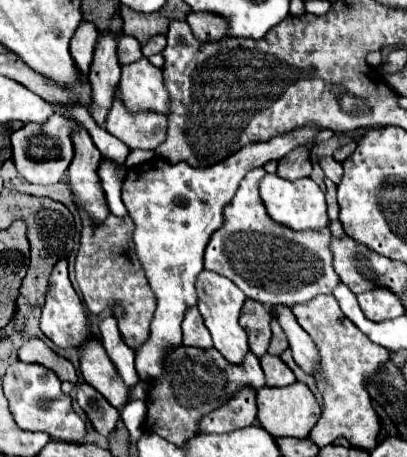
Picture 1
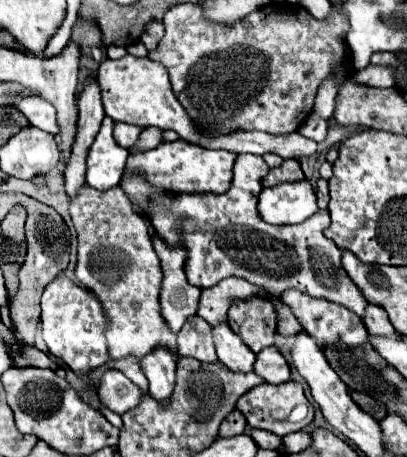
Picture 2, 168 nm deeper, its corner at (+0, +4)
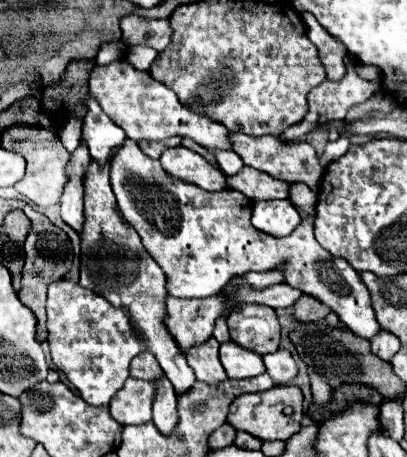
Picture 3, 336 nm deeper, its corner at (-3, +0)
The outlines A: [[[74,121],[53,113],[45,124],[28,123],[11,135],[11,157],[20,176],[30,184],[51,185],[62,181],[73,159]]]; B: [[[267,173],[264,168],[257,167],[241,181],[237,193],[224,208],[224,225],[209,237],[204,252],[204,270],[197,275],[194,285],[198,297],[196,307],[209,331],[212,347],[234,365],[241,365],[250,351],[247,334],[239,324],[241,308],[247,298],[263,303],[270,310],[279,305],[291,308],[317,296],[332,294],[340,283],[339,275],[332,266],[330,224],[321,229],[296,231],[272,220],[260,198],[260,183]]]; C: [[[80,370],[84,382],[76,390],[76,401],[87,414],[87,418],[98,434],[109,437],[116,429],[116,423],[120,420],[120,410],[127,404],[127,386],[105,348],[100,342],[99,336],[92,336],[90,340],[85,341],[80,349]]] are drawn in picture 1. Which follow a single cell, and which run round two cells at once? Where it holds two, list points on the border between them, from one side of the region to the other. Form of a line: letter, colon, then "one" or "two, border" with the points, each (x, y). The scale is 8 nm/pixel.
A: one
B: two, border (204, 269), (224, 275), (247, 297)
C: two, border (84, 382), (86, 381), (92, 385), (112, 407), (119, 411)

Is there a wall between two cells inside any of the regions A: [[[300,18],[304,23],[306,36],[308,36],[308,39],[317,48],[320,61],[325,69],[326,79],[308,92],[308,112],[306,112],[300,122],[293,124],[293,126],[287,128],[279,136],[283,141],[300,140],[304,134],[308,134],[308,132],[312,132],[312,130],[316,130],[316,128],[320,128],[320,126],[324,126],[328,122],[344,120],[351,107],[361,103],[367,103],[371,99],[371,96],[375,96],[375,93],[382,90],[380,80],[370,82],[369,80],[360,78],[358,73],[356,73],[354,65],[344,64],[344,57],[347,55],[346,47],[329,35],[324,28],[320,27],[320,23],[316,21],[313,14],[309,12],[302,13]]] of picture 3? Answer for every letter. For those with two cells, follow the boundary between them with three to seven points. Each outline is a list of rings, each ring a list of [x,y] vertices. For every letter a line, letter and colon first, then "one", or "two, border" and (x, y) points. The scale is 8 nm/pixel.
A: two, border (346, 65), (345, 71), (339, 79), (326, 79)

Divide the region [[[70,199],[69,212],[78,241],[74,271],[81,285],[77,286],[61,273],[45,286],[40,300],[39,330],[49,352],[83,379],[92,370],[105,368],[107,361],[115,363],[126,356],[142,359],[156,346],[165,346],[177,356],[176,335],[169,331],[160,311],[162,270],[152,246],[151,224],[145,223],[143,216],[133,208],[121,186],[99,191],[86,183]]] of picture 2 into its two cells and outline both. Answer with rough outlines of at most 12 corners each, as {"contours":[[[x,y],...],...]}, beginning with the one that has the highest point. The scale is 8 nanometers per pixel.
{"contours":[[[121,186],[70,199],[110,361],[177,356],[151,224]],[[64,273],[45,286],[39,330],[77,377],[110,361],[108,318]]]}

